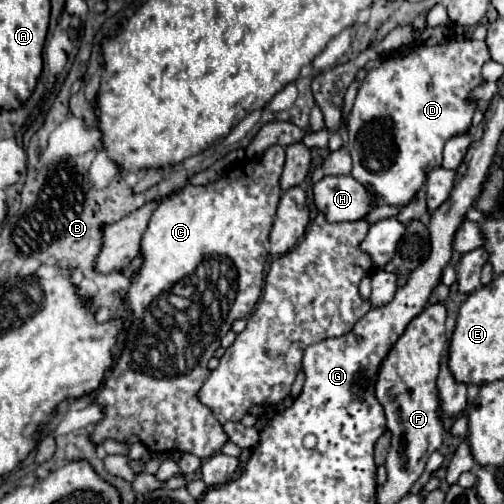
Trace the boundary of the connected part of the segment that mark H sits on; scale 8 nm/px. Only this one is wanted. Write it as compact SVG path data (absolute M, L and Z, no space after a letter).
M326 176L314 186L314 202L330 222L354 222L374 208L370 192L352 176Z

